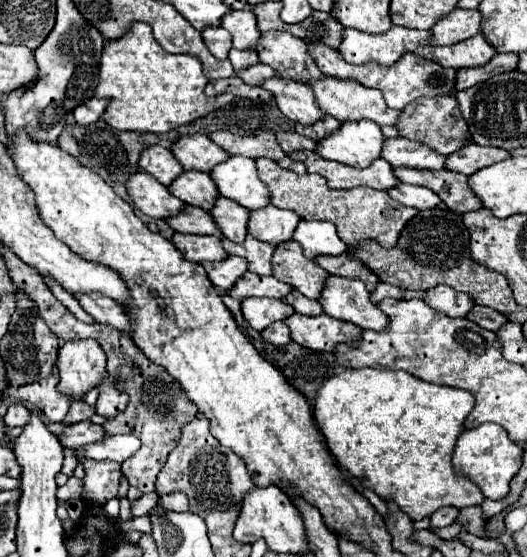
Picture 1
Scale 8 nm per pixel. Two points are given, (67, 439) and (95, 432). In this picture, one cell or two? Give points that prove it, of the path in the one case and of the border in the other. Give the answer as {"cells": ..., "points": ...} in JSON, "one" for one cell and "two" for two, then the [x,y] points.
{"cells":"one","points":[[79,439]]}

